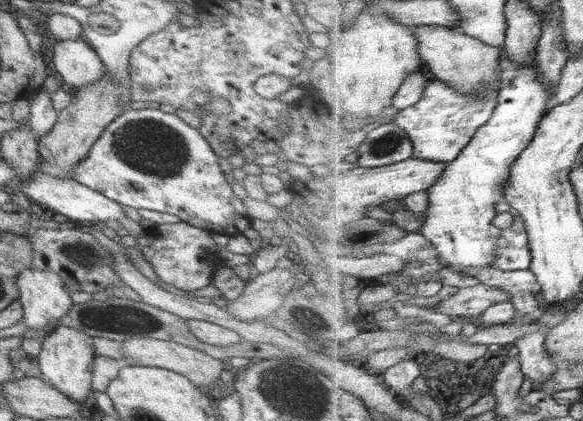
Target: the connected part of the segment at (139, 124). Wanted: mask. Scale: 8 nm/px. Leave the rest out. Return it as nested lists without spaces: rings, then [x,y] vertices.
[[[151,108],[120,112],[104,127],[92,143],[86,158],[73,168],[72,174],[72,180],[98,191],[108,200],[117,202],[121,206],[171,214],[186,224],[208,231],[209,234],[236,237],[249,228],[243,201],[232,193],[231,180],[222,173],[216,153],[197,129],[190,128],[174,113],[164,113]]]

